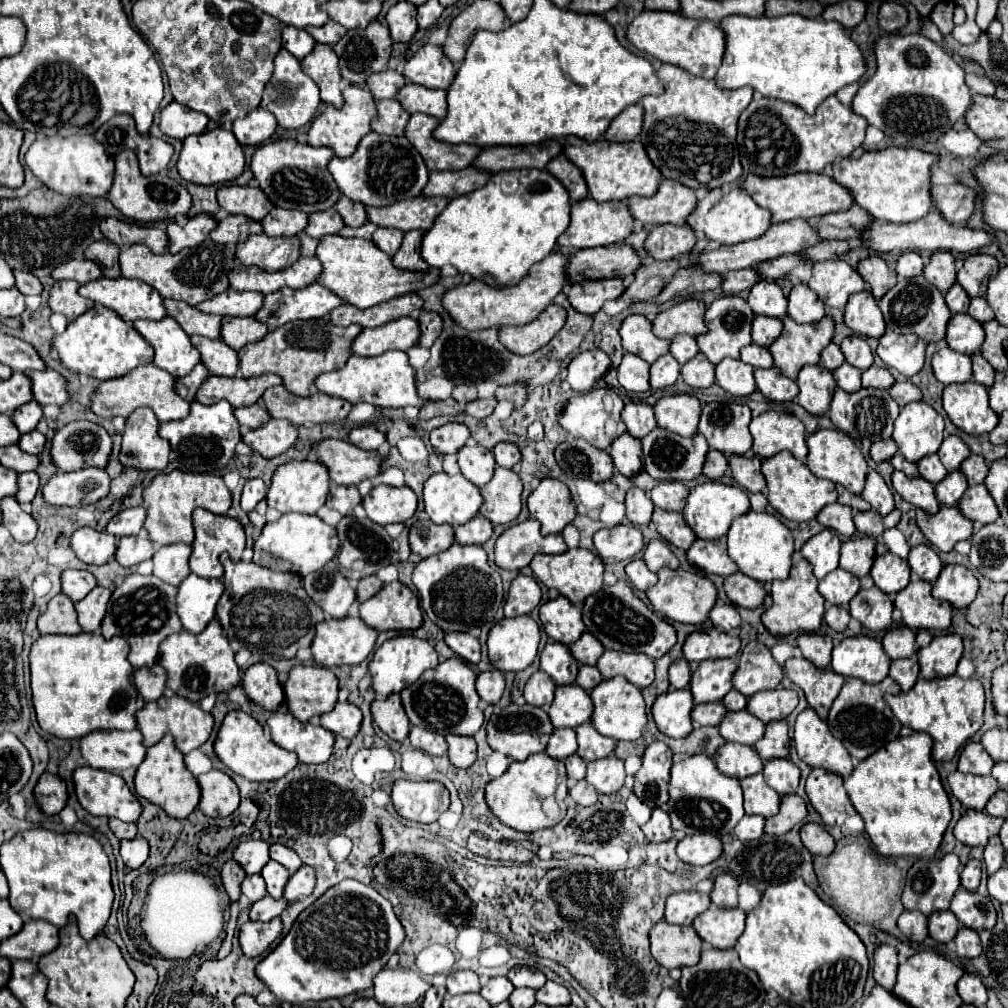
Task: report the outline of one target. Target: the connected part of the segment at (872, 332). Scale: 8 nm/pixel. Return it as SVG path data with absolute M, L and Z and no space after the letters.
M862 290L850 296L844 308L844 322L856 334L870 336L870 338L880 338L886 328L882 312L870 290Z

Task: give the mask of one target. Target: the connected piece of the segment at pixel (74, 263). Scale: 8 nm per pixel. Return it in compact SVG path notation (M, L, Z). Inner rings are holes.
M84 258L62 262L52 270L54 280L76 280L78 284L86 284L86 282L100 278L100 276L92 276L92 274L100 274L100 268Z

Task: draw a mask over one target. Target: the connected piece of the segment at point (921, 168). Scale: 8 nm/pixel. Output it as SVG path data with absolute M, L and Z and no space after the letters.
M884 148L878 152L864 152L862 158L840 158L832 164L832 178L850 190L854 202L864 208L874 220L906 224L920 220L934 210L930 198L930 166L936 164L934 154L922 152L918 148Z

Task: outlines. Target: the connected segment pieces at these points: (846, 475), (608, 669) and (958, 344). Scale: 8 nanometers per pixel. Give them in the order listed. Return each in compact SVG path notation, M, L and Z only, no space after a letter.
M818 430L808 436L808 468L818 476L826 478L834 484L842 484L852 494L860 494L864 490L864 480L868 472L868 464L860 452L860 448L848 438L848 434L840 430Z
M604 652L598 660L598 670L604 678L624 676L628 682L644 690L654 682L654 660L646 654L624 654L624 652Z
M954 314L948 322L946 340L952 350L962 354L974 354L984 342L984 328L968 314Z

